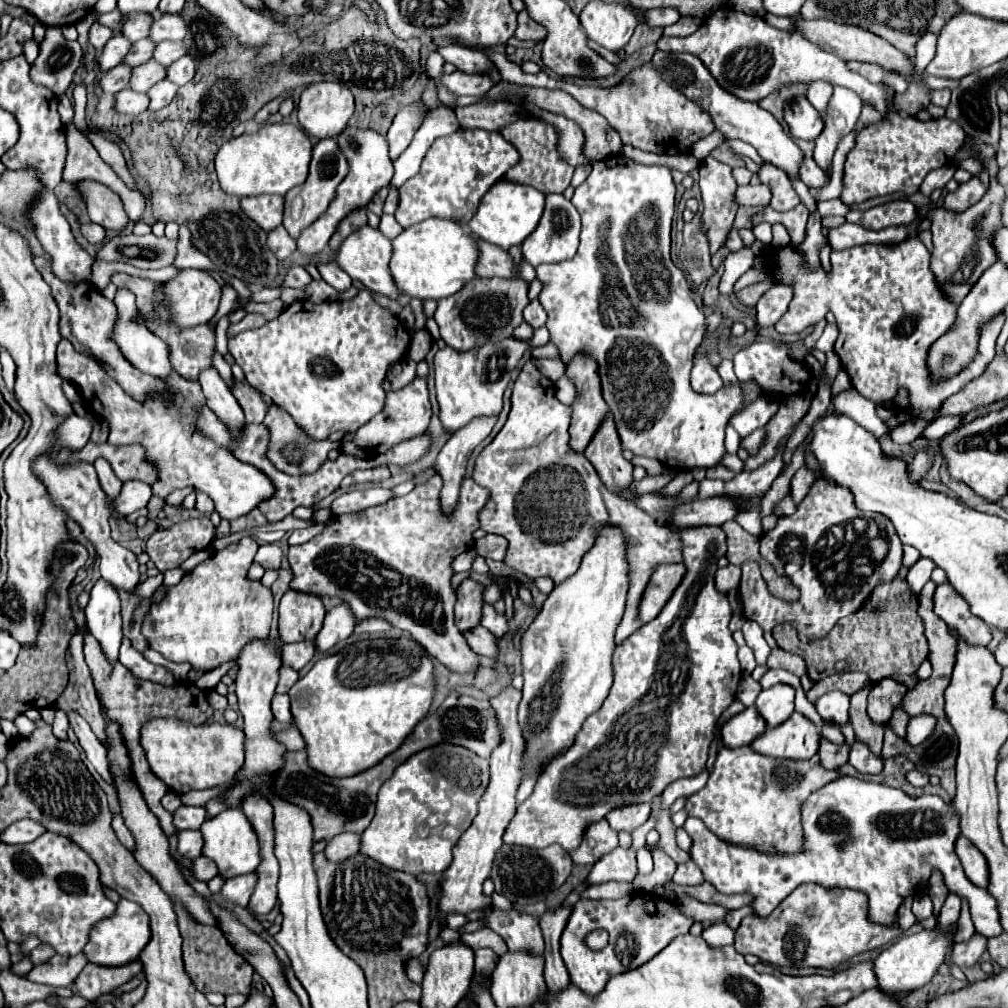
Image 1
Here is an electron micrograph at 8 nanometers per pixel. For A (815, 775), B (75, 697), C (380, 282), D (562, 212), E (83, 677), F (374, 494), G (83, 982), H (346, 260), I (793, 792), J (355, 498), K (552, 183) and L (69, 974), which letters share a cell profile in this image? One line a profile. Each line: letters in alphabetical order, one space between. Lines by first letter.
A I
B E
C H
D
F J
G
K
L

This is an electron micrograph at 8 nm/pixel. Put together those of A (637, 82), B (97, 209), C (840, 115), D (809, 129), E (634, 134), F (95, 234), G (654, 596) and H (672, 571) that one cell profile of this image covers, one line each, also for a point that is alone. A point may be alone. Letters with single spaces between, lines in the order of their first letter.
A E
B
C
D
F
G H

